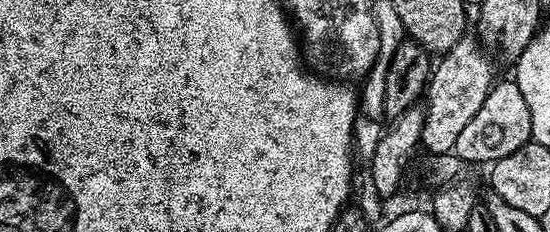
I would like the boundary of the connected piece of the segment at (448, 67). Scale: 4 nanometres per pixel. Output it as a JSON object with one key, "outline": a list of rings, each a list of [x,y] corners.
{"outline":[[[471,34],[463,35],[457,42],[457,46],[453,46],[450,51],[442,53],[438,57],[439,64],[437,60],[437,63],[432,67],[431,78],[427,81],[425,93],[423,138],[421,141],[422,147],[424,149],[427,147],[431,154],[447,154],[454,149],[461,130],[472,121],[473,116],[484,105],[486,96],[490,93],[493,81],[496,79],[497,75],[491,69],[491,60],[483,53],[485,51],[484,45],[476,37],[475,40]]]}

